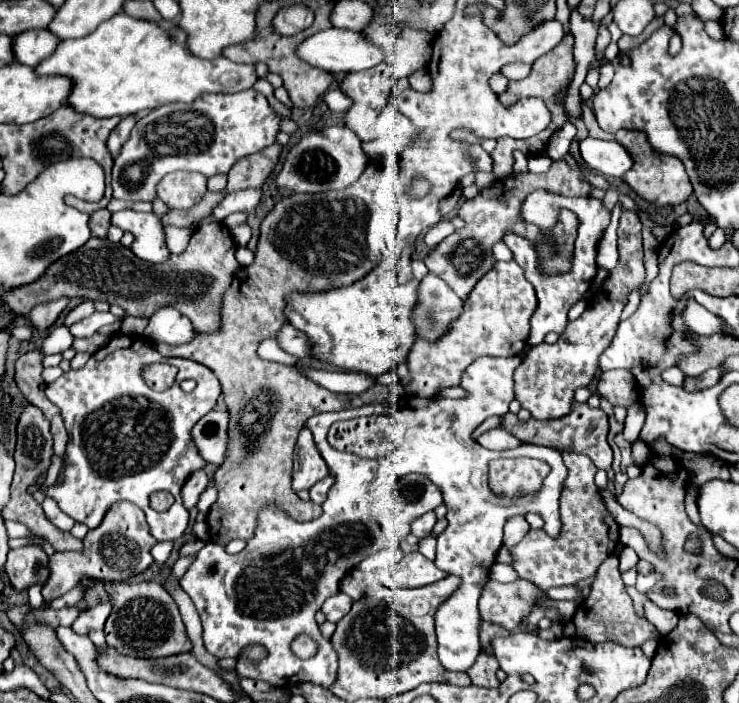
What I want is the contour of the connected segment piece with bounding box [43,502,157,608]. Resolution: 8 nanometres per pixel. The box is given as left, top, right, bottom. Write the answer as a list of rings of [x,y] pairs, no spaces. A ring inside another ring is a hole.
[[[119,502],[113,506],[97,530],[89,530],[85,536],[83,552],[55,552],[49,558],[49,580],[43,586],[43,600],[49,608],[49,602],[63,596],[79,584],[81,576],[89,576],[105,582],[127,582],[133,576],[145,572],[151,562],[151,548],[157,544],[145,522],[145,514],[131,502]]]

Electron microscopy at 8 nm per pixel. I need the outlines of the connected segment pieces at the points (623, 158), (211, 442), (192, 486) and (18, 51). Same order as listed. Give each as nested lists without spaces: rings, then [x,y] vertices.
[[[585,138],[579,142],[579,150],[585,164],[603,176],[621,178],[633,164],[631,156],[615,140],[605,142],[605,140],[595,140],[595,138]]]
[[[211,410],[191,430],[193,442],[197,444],[199,456],[207,464],[221,464],[225,458],[227,444],[227,412]]]
[[[195,470],[195,472],[191,472],[191,474],[189,474],[189,478],[185,480],[185,484],[183,484],[183,488],[181,488],[183,506],[185,506],[187,510],[189,510],[189,508],[193,508],[193,506],[197,504],[199,494],[205,490],[207,482],[209,482],[209,478],[205,476],[205,472],[203,472],[203,470]]]
[[[27,30],[13,38],[13,56],[17,62],[35,68],[57,48],[59,38],[49,30]]]

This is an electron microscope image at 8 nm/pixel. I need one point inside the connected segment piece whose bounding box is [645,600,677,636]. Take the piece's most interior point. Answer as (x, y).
(659, 617)

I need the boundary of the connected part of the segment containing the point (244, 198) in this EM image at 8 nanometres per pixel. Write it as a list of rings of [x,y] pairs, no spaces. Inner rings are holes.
[[[249,188],[249,190],[233,192],[233,194],[227,194],[225,200],[213,208],[213,214],[221,222],[227,214],[255,210],[259,206],[259,202],[261,202],[261,188]]]

